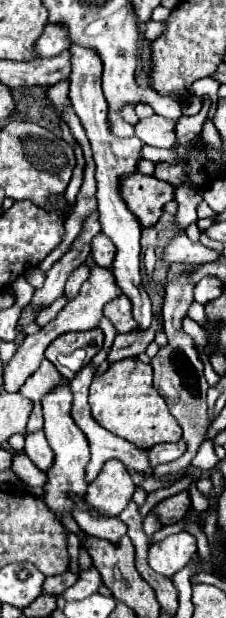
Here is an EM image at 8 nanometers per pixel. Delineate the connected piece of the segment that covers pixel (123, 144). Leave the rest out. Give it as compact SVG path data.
M70 47L72 51L72 75L70 75L70 101L74 107L74 113L80 117L86 135L90 139L92 145L92 153L94 153L94 161L96 161L96 181L98 181L98 213L100 213L100 225L102 231L110 237L110 241L116 247L116 257L112 263L112 271L116 277L118 287L122 289L122 293L130 299L132 303L132 315L134 321L138 323L138 331L146 331L146 327L150 327L152 321L152 303L148 293L142 287L142 273L140 273L140 231L142 225L138 223L138 219L128 211L126 203L122 201L120 193L118 193L118 179L122 175L134 173L136 171L136 163L140 159L140 147L144 145L140 139L136 137L128 137L128 139L116 139L116 135L110 131L110 119L108 119L108 103L102 95L102 87L100 87L100 75L102 75L102 61L98 59L98 55L90 49L84 47Z

